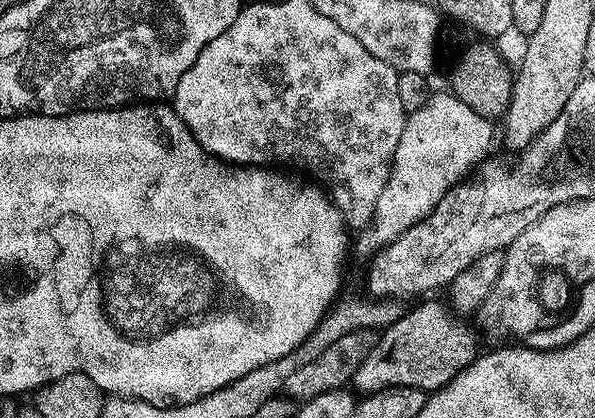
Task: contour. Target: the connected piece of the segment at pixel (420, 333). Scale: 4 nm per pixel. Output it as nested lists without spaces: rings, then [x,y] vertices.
[[[426,299],[423,305],[418,305],[414,310],[403,312],[402,316],[397,317],[393,323],[386,326],[385,329],[381,330],[378,342],[372,347],[371,353],[368,354],[368,359],[364,359],[364,363],[360,363],[360,367],[356,371],[352,385],[359,394],[369,395],[372,393],[379,393],[385,389],[399,389],[401,385],[404,387],[416,387],[417,389],[424,389],[427,391],[433,391],[436,389],[442,389],[445,385],[452,380],[456,375],[460,375],[468,366],[474,362],[476,356],[476,350],[474,350],[474,337],[470,334],[470,329],[466,326],[466,323],[463,323],[457,316],[452,315],[451,310],[447,308],[445,304],[442,305],[438,301],[430,301],[434,299]]]

